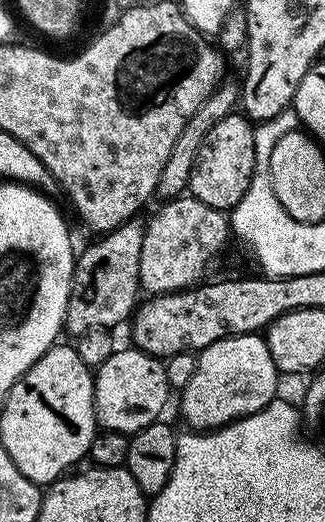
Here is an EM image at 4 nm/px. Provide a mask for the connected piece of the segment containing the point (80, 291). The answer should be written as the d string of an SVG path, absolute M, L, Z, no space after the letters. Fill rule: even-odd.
M134 218L125 224L120 224L115 230L104 233L94 242L90 248L80 249L75 260L73 270L73 285L71 286L71 298L65 315L65 328L73 331L73 334L80 334L92 328L116 329L116 324L121 324L132 317L138 307L137 291L141 288L141 255L143 254L143 234L145 233L142 221Z

